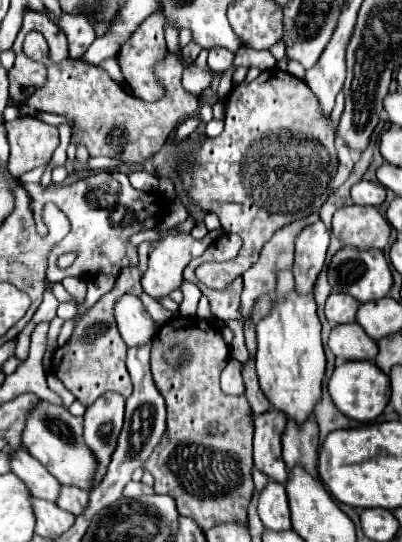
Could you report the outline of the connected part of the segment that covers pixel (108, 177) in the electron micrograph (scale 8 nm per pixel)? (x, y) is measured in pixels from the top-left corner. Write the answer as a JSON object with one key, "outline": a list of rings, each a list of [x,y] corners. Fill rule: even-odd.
{"outline":[[[100,172],[88,176],[86,180],[78,180],[70,186],[58,186],[58,188],[42,188],[40,184],[24,184],[24,188],[34,202],[32,210],[38,234],[42,236],[48,234],[48,228],[42,224],[42,210],[44,204],[48,202],[56,204],[68,216],[68,220],[72,220],[72,230],[68,232],[68,240],[56,244],[48,260],[46,276],[50,282],[62,282],[70,274],[72,278],[92,280],[102,272],[118,278],[122,268],[138,264],[138,250],[136,246],[130,244],[130,236],[138,234],[148,218],[166,216],[166,206],[164,204],[160,206],[158,192],[136,190],[128,182],[128,176],[122,172]],[[66,252],[74,252],[76,260],[72,262],[72,268],[64,270],[58,268],[58,258]]]}

